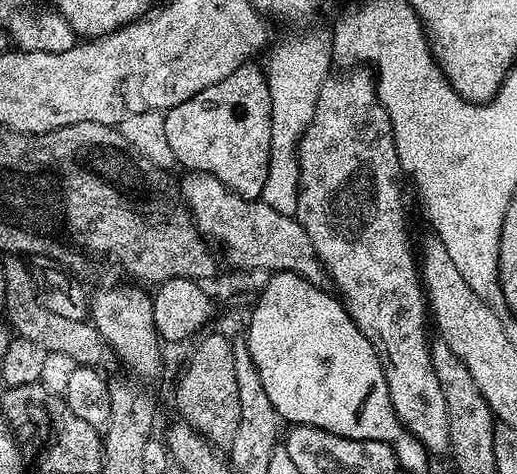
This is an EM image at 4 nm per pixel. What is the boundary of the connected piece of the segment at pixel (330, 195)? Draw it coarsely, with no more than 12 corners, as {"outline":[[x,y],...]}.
{"outline":[[328,75],[294,217],[379,355],[449,449],[403,167],[374,75]]}

